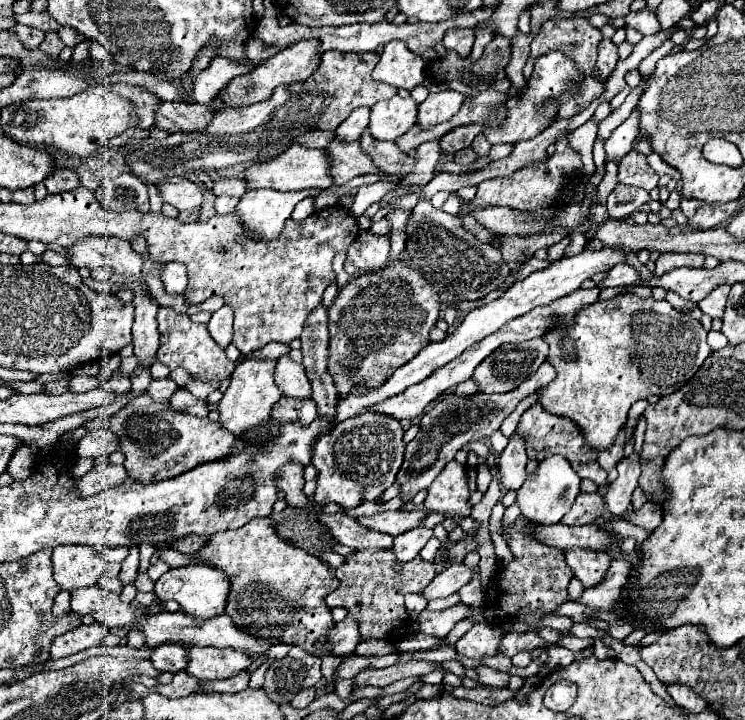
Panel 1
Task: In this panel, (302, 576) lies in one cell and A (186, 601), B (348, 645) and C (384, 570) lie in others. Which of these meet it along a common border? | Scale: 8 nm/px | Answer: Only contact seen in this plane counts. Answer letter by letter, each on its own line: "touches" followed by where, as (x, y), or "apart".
A: touches (221, 573)
B: touches (327, 632)
C: touches (332, 591)

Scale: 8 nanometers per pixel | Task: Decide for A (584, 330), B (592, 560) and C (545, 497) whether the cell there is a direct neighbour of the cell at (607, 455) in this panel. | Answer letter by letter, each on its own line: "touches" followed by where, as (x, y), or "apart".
A: touches (614, 440)
B: apart
C: apart

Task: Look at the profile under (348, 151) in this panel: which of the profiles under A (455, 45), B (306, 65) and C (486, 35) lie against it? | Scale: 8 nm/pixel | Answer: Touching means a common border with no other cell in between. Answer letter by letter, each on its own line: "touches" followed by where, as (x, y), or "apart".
A: apart
B: apart
C: apart

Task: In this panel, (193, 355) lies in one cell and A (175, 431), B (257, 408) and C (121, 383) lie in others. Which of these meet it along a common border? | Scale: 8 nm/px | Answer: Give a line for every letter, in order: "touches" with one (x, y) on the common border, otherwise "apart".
A: apart
B: touches (233, 370)
C: apart

